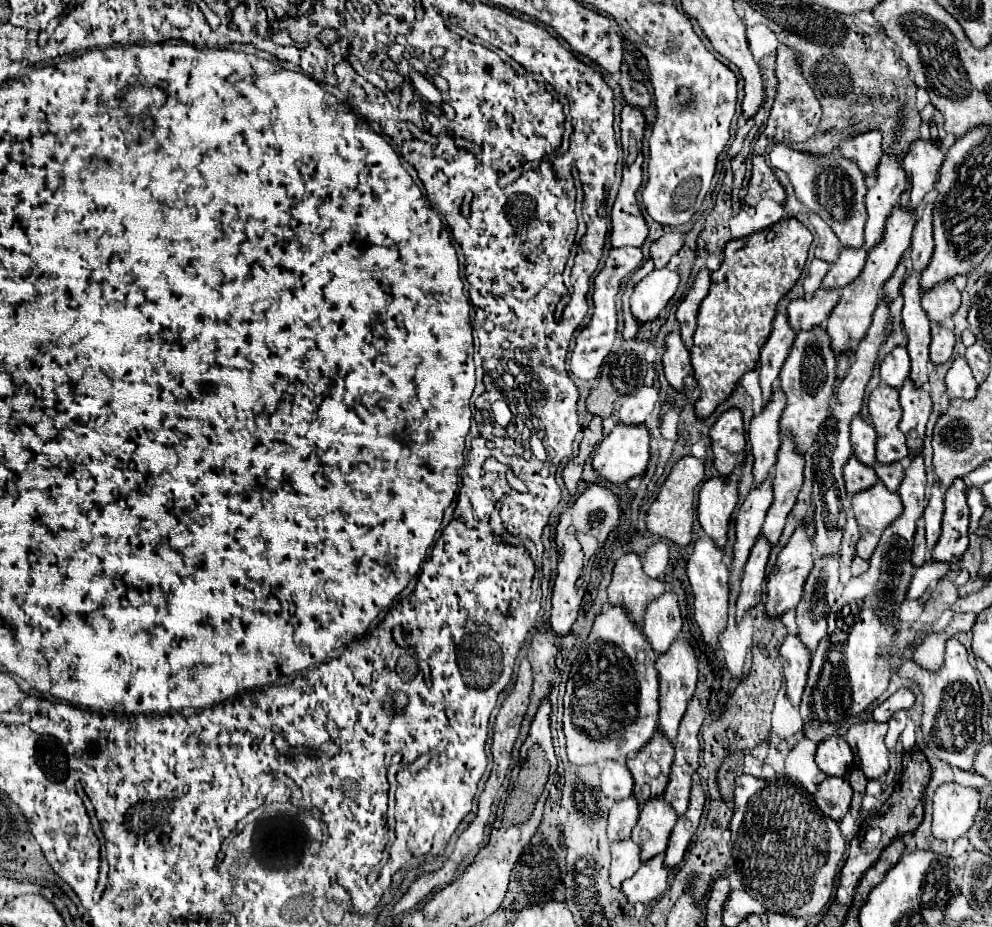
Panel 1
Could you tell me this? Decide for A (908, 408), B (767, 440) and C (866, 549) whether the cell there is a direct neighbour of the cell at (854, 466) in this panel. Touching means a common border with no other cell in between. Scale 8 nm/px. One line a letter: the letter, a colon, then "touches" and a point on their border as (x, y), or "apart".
A: apart
B: apart
C: apart

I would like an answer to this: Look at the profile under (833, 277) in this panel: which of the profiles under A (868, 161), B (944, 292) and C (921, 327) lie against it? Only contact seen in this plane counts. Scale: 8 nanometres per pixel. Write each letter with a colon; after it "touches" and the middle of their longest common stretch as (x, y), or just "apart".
A: apart
B: apart
C: apart

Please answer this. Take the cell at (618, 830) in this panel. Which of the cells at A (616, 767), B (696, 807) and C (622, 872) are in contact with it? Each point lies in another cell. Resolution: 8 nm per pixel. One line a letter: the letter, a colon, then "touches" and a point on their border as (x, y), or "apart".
A: touches (622, 798)
B: apart
C: touches (620, 839)

